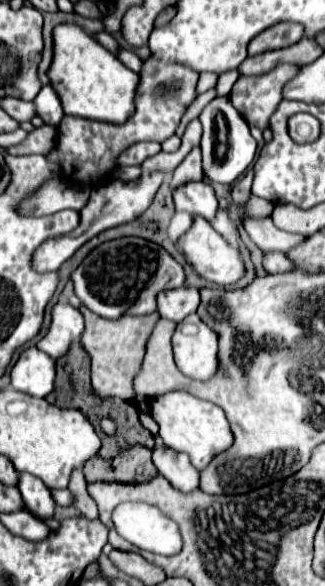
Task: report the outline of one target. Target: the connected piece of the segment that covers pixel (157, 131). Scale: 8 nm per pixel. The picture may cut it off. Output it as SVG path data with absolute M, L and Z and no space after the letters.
M156 59L144 61L144 77L140 77L140 89L136 93L136 113L128 125L96 125L96 121L84 121L82 117L66 115L58 125L56 147L48 153L52 161L62 163L62 177L78 185L96 185L116 169L116 157L122 149L138 141L164 141L174 135L180 117L196 97L198 73L188 73L180 65L164 65Z

